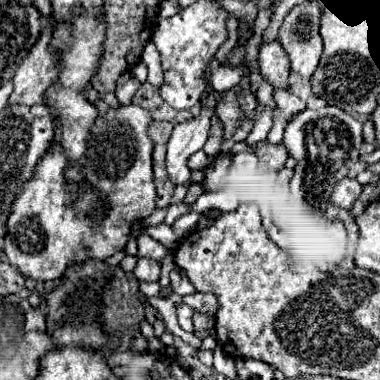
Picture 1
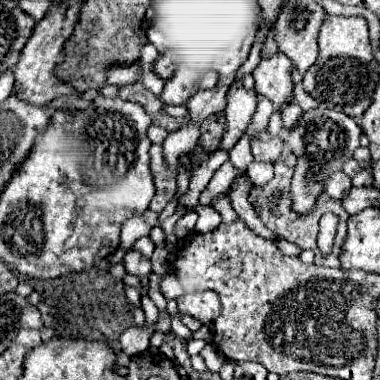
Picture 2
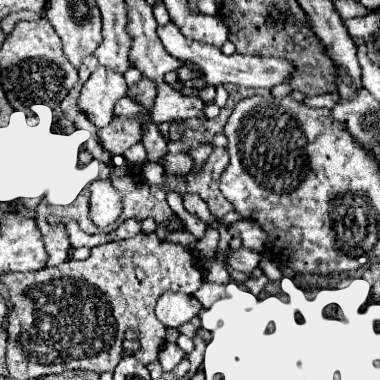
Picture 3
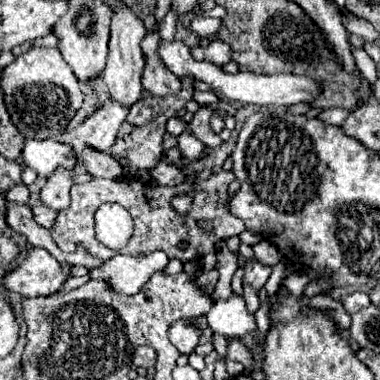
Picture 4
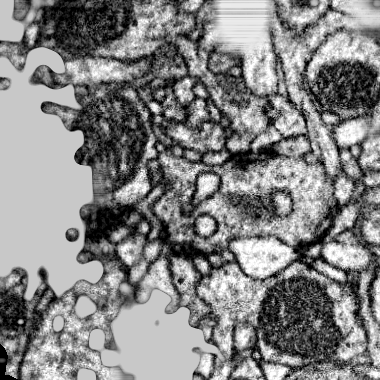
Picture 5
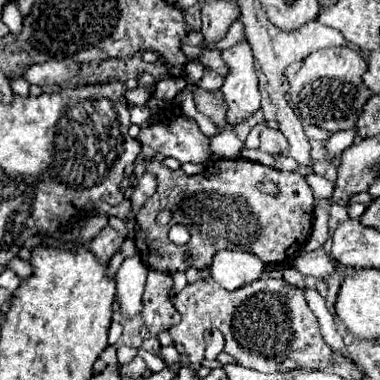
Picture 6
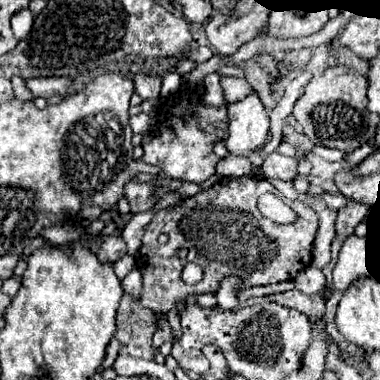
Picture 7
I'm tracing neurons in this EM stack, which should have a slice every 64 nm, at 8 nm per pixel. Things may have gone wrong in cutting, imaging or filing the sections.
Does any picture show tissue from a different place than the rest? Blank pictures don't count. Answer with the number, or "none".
none

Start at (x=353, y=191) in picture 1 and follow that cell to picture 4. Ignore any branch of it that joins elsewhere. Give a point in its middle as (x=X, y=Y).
(x=55, y=195)

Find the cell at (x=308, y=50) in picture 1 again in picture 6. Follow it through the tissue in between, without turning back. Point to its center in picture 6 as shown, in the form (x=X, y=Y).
(x=291, y=2)

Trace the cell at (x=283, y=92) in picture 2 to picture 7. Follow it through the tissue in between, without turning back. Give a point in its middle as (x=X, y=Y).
(x=276, y=166)

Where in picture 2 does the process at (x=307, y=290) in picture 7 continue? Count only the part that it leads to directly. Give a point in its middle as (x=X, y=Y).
(x=375, y=244)

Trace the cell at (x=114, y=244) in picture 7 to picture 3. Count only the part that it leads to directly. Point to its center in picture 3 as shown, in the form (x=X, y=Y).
(x=242, y=262)

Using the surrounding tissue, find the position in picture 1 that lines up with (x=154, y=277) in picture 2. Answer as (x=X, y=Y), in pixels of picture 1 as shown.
(x=160, y=277)

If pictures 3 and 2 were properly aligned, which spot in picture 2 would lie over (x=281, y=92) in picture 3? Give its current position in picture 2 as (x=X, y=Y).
(x=98, y=92)

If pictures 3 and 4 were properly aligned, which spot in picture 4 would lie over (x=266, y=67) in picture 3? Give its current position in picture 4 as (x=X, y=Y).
(x=273, y=86)

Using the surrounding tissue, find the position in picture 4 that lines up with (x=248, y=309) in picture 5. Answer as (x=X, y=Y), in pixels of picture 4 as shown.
(x=142, y=330)

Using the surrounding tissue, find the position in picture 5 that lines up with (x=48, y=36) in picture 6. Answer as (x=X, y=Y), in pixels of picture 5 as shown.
(x=63, y=37)

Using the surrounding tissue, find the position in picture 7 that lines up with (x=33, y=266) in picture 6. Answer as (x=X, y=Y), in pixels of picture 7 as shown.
(x=36, y=279)

